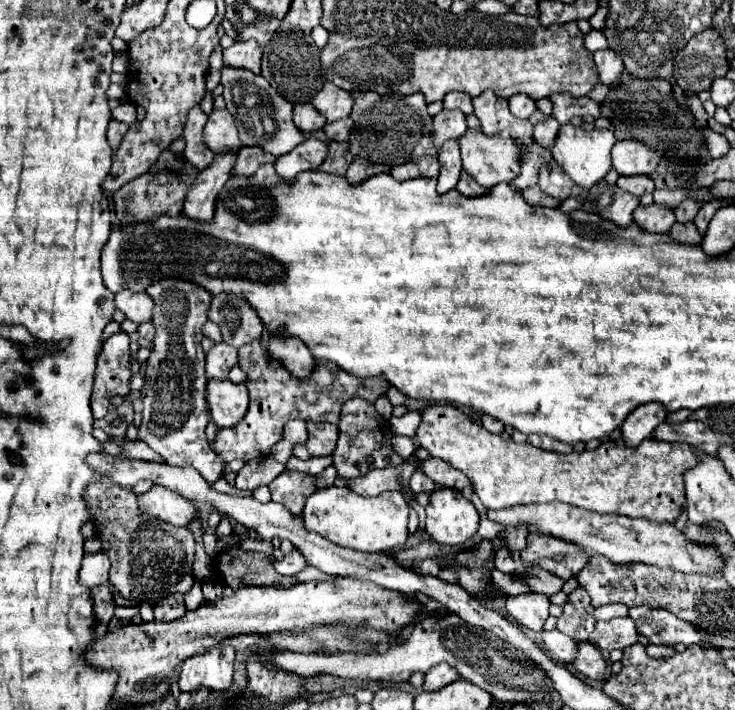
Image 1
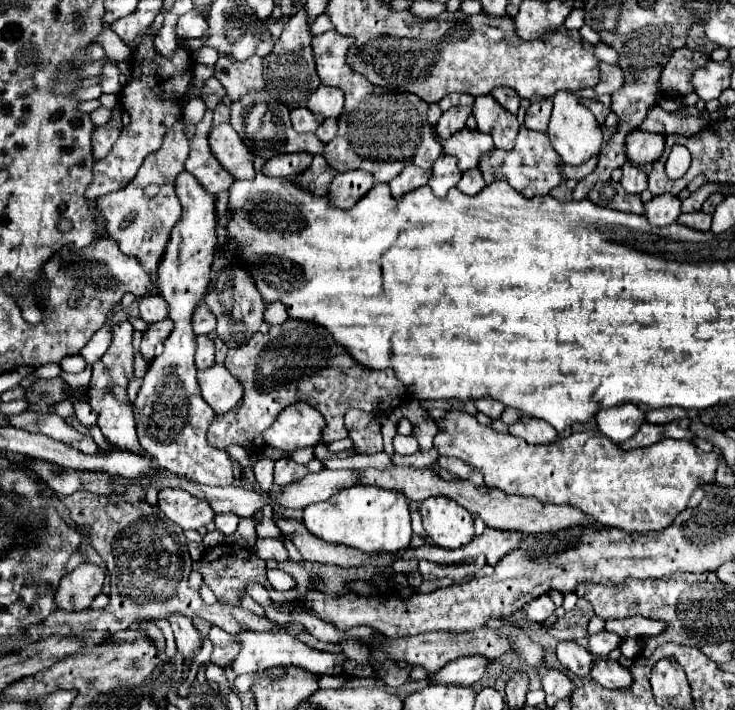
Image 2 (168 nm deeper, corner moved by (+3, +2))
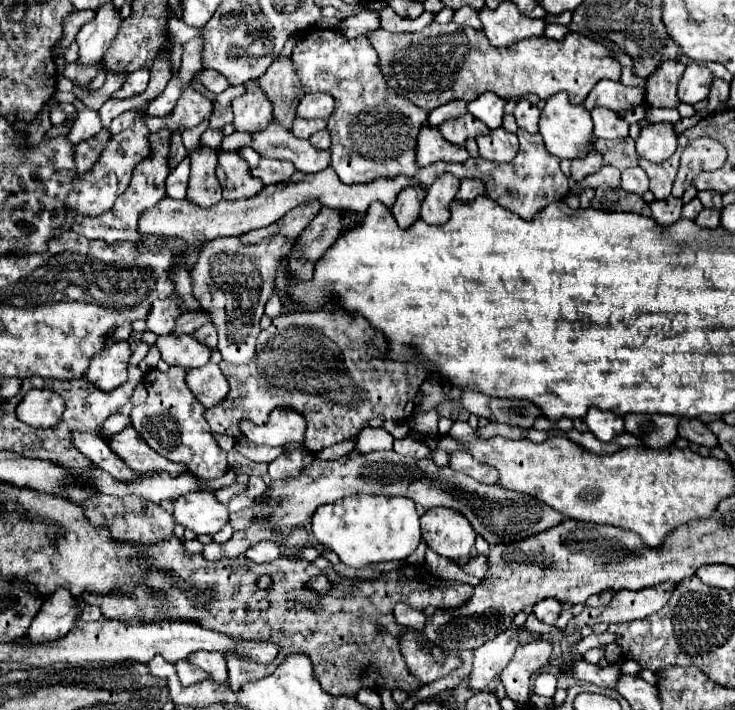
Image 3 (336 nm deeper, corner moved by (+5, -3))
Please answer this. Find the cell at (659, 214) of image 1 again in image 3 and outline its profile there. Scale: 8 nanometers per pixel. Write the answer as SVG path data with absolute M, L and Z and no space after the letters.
M669 196L669 198L665 198L665 200L653 200L653 202L649 204L649 208L651 208L653 220L655 220L659 226L669 226L669 224L675 224L675 222L681 218L683 202L681 202L681 198Z

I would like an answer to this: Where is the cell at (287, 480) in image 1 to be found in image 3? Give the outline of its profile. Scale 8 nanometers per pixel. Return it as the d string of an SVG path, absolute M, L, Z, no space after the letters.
M287 444L285 448L287 448L287 452L269 464L271 480L299 478L303 468L315 460L311 452L303 450L303 444Z

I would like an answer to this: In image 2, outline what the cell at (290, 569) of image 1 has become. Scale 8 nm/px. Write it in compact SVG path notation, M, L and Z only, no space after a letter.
M259 539L253 547L253 555L257 555L259 559L275 559L275 561L285 561L287 549L279 539Z

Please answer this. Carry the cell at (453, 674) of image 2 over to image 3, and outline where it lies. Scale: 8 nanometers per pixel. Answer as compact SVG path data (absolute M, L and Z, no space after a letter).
M509 628L501 634L497 634L493 640L485 642L475 650L473 658L473 670L469 674L469 690L481 692L487 688L501 670L509 664L517 650L517 630Z

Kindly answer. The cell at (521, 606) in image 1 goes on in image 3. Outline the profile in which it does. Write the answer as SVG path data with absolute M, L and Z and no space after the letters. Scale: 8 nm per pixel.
M545 598L543 602L537 602L533 606L533 614L537 620L541 620L543 624L555 624L557 616L561 614L561 602L553 600L553 598Z

